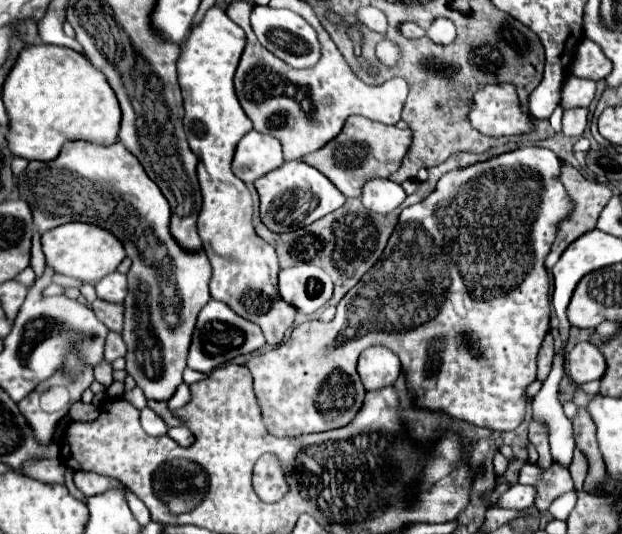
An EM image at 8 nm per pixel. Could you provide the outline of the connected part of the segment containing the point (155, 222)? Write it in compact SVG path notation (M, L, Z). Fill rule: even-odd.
M69 141L61 149L61 155L49 163L31 161L29 167L17 177L17 187L21 199L25 199L33 211L35 227L39 233L45 233L53 227L59 227L69 221L83 221L105 227L121 239L131 257L133 265L127 273L129 293L125 297L125 329L123 339L129 347L125 371L133 375L137 385L145 391L147 399L169 401L175 389L183 383L183 369L187 367L187 353L191 345L191 335L199 311L205 307L209 297L209 279L211 265L203 251L185 253L177 247L175 239L169 233L171 209L159 187L147 177L139 159L123 147L121 141L113 145L95 145L89 141Z

